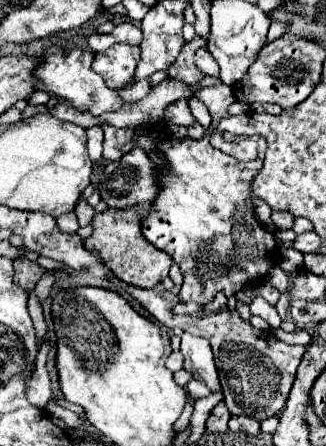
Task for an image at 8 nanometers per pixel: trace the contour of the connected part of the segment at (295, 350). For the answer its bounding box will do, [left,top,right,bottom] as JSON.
[112,275,306,421]

